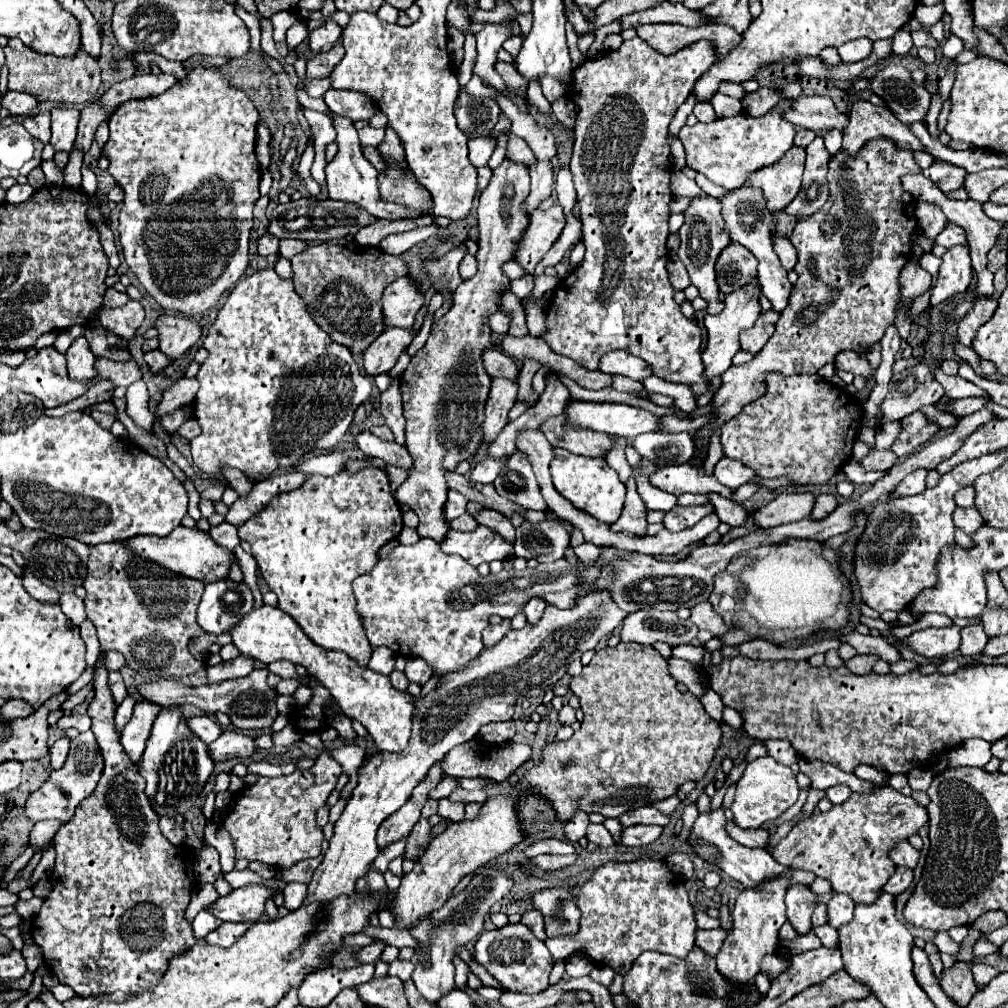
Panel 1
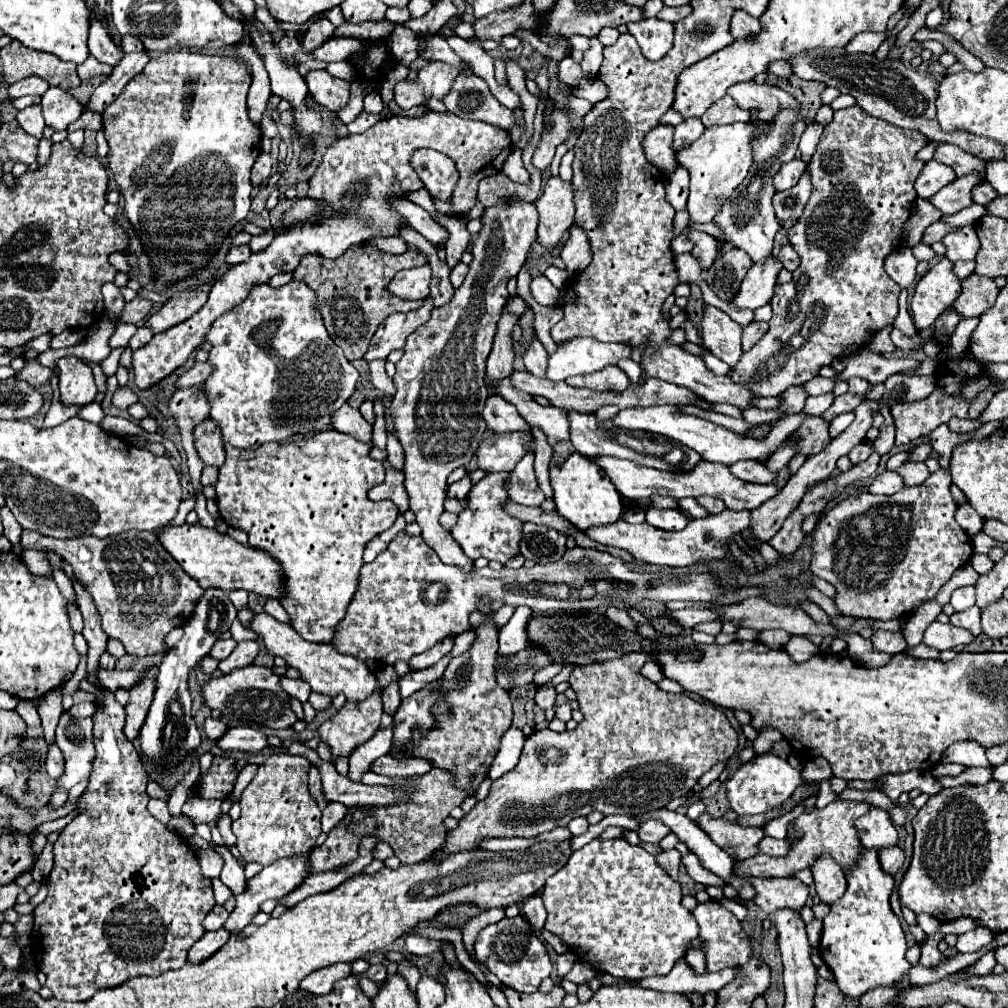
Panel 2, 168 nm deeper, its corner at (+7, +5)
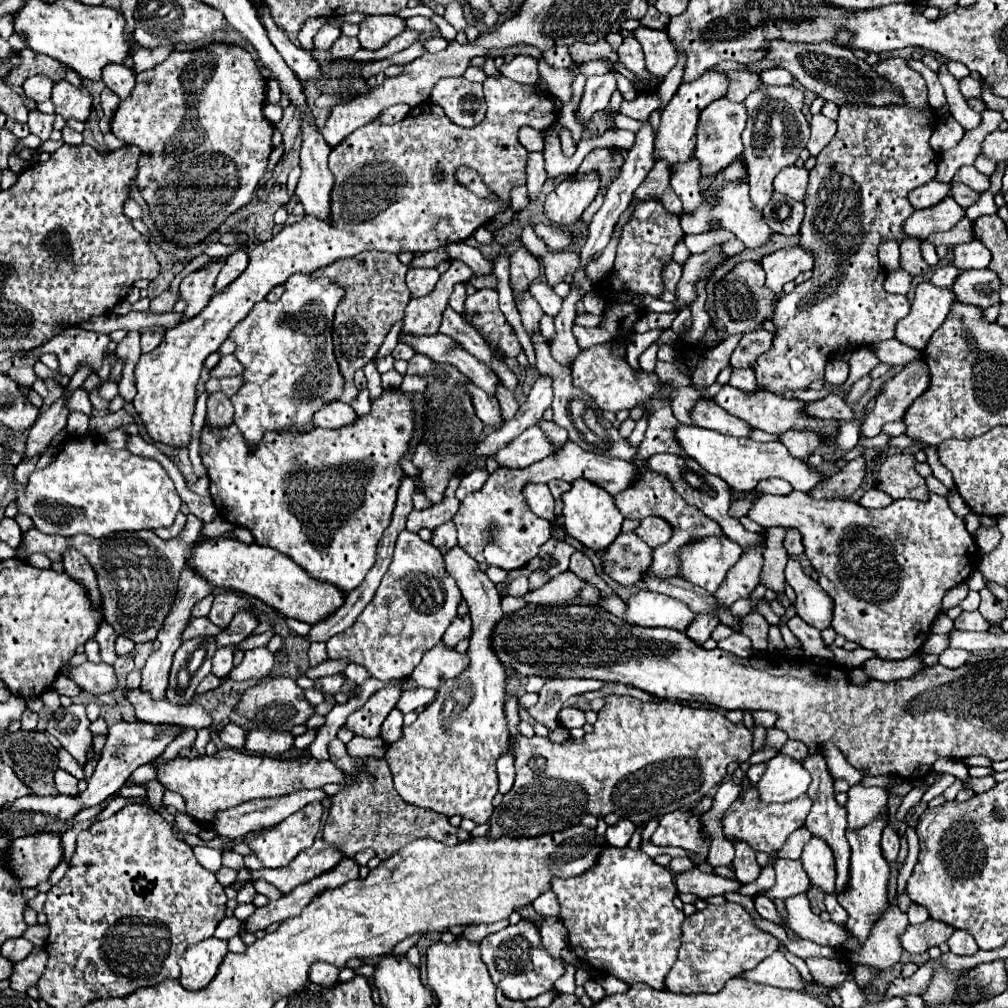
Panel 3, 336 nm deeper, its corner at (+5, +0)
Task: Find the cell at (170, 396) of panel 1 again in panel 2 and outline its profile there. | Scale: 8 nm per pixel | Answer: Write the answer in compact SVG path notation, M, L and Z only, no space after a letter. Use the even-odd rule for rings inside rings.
M195 363L189 371L185 371L185 373L177 379L175 387L177 387L177 389L183 389L183 387L201 385L201 383L209 377L209 373L211 373L211 365L209 365L209 363Z

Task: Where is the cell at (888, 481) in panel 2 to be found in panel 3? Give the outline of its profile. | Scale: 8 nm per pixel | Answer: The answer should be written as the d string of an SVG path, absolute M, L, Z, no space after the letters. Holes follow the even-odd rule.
M871 488L861 496L861 500L857 504L861 504L863 508L885 508L889 502L891 502L891 498L885 492L879 492L877 488Z

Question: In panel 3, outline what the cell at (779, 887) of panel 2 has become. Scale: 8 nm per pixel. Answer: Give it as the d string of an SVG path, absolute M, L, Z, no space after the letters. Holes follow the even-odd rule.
M799 894L785 900L785 910L787 910L787 928L793 930L799 938L807 938L821 946L831 948L839 948L841 944L845 944L845 940L849 940L849 932L845 932L841 924L823 922L817 914L811 912L807 894Z

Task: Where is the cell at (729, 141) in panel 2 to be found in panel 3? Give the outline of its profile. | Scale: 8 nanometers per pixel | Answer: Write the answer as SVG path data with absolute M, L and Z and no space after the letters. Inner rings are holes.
M731 182L727 184L719 194L719 202L715 206L711 206L705 200L705 192L703 192L703 204L699 206L697 212L681 216L681 228L685 234L695 234L695 232L707 232L711 222L719 222L723 228L731 230L747 248L761 248L763 244L769 242L771 238L771 230L767 228L767 224L761 218L761 212L757 212L753 208L753 202L749 200L749 184L747 182Z

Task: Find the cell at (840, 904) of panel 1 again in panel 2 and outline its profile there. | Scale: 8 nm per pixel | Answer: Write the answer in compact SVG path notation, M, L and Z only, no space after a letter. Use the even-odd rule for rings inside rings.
M829 857L817 859L811 871L813 871L817 895L825 905L831 905L843 897L843 891L847 889L847 881L841 867L833 859Z

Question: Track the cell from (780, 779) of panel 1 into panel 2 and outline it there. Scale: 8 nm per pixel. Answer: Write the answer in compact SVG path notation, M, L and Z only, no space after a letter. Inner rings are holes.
M763 753L755 755L751 761L743 763L735 775L727 781L727 799L731 809L737 815L759 815L763 811L771 811L779 807L783 801L791 797L791 793L801 785L801 773L793 769L787 759L775 755L775 753Z

